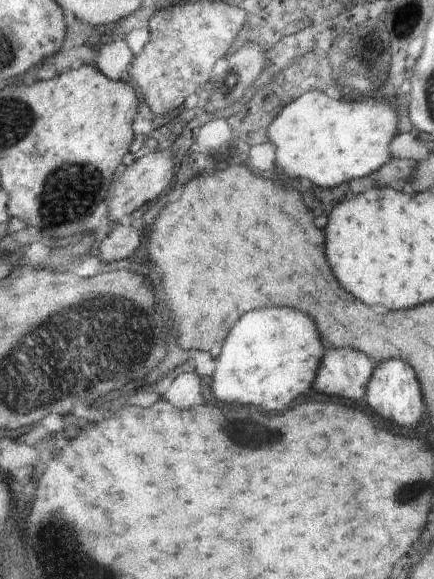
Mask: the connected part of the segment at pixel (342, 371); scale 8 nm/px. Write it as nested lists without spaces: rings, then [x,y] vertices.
[[[326,346],[312,386],[329,396],[363,402],[375,367],[374,360],[361,351]]]

